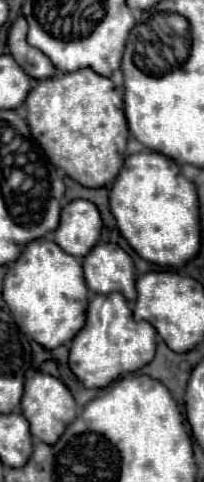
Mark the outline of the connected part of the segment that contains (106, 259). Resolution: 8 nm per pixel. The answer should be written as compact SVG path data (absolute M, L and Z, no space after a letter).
M111 242L97 244L83 258L87 288L95 294L121 292L129 302L137 298L135 266L131 256Z

